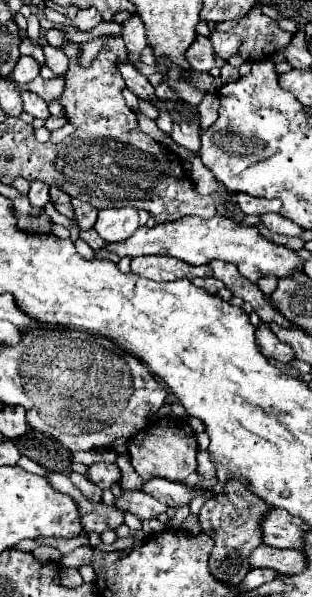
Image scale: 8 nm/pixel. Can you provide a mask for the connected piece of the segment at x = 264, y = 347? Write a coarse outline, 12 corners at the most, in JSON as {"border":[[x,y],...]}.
{"border":[[261,323],[255,331],[265,357],[289,363],[291,347]]}

